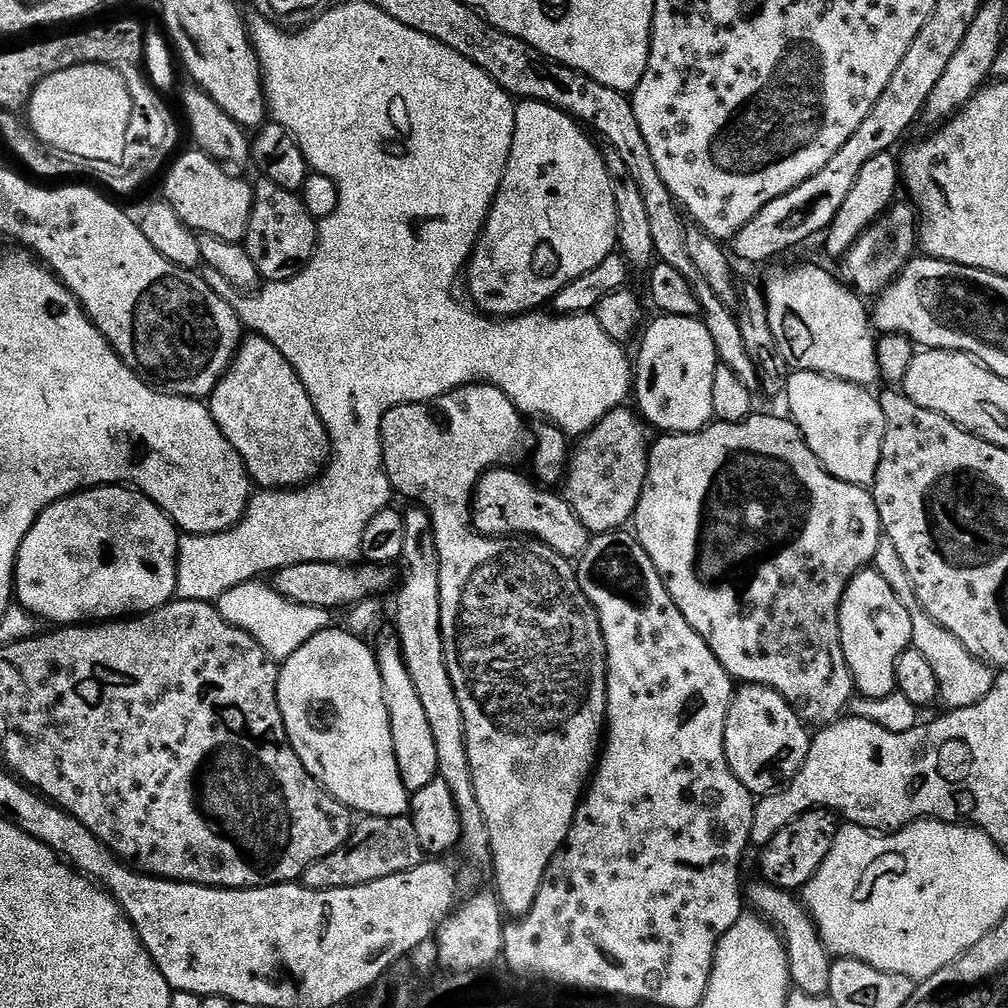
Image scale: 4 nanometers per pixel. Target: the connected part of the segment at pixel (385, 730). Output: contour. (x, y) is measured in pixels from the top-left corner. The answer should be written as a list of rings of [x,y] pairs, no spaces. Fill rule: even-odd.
[[[329,626],[314,634],[306,646],[294,650],[294,654],[279,665],[278,706],[290,746],[294,746],[294,754],[298,754],[309,774],[353,813],[365,817],[405,815],[410,808],[410,794],[402,782],[394,754],[390,714],[376,653],[364,645],[367,643],[361,637],[336,627]]]

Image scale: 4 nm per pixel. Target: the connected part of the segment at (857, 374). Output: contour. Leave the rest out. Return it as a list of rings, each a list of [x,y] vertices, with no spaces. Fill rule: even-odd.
[[[800,264],[797,268],[784,268],[769,278],[763,293],[774,342],[789,369],[826,374],[871,389],[876,386],[872,384],[882,380],[876,353],[878,336],[872,317],[869,309],[864,309],[865,301],[833,276],[816,264]]]

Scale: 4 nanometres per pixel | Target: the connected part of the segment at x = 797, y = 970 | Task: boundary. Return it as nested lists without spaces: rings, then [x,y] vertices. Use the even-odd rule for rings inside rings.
[[[763,882],[755,883],[749,888],[747,885],[747,903],[751,907],[752,904],[756,907],[753,909],[776,929],[780,941],[784,943],[784,949],[788,955],[788,979],[791,987],[802,994],[828,996],[833,957],[829,956],[826,946],[820,940],[820,932],[816,928],[816,923],[812,921],[812,917],[808,915],[808,909],[791,892],[783,892],[781,888],[775,888]]]

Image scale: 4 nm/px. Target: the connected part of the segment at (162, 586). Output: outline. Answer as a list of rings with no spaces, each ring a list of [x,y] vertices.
[[[101,486],[98,488],[90,488],[82,492],[76,493],[74,496],[67,496],[64,500],[59,500],[57,504],[51,504],[47,510],[44,511],[34,522],[34,526],[30,530],[30,534],[26,534],[26,538],[20,547],[20,553],[16,559],[16,575],[14,577],[14,596],[21,608],[31,612],[33,616],[39,618],[41,621],[47,622],[52,626],[88,626],[93,622],[115,622],[125,618],[135,618],[144,615],[145,612],[153,612],[161,608],[163,604],[171,604],[176,596],[176,579],[178,578],[178,546],[180,545],[181,533],[178,531],[172,519],[168,517],[164,511],[160,509],[148,496],[142,492],[137,492],[128,486]]]

